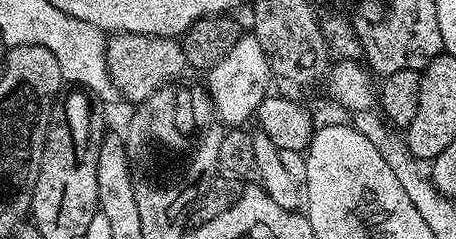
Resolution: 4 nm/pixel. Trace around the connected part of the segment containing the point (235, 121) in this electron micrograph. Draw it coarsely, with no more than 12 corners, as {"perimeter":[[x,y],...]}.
{"perimeter":[[259,38],[239,42],[207,72],[218,119],[242,127],[270,95]]}

